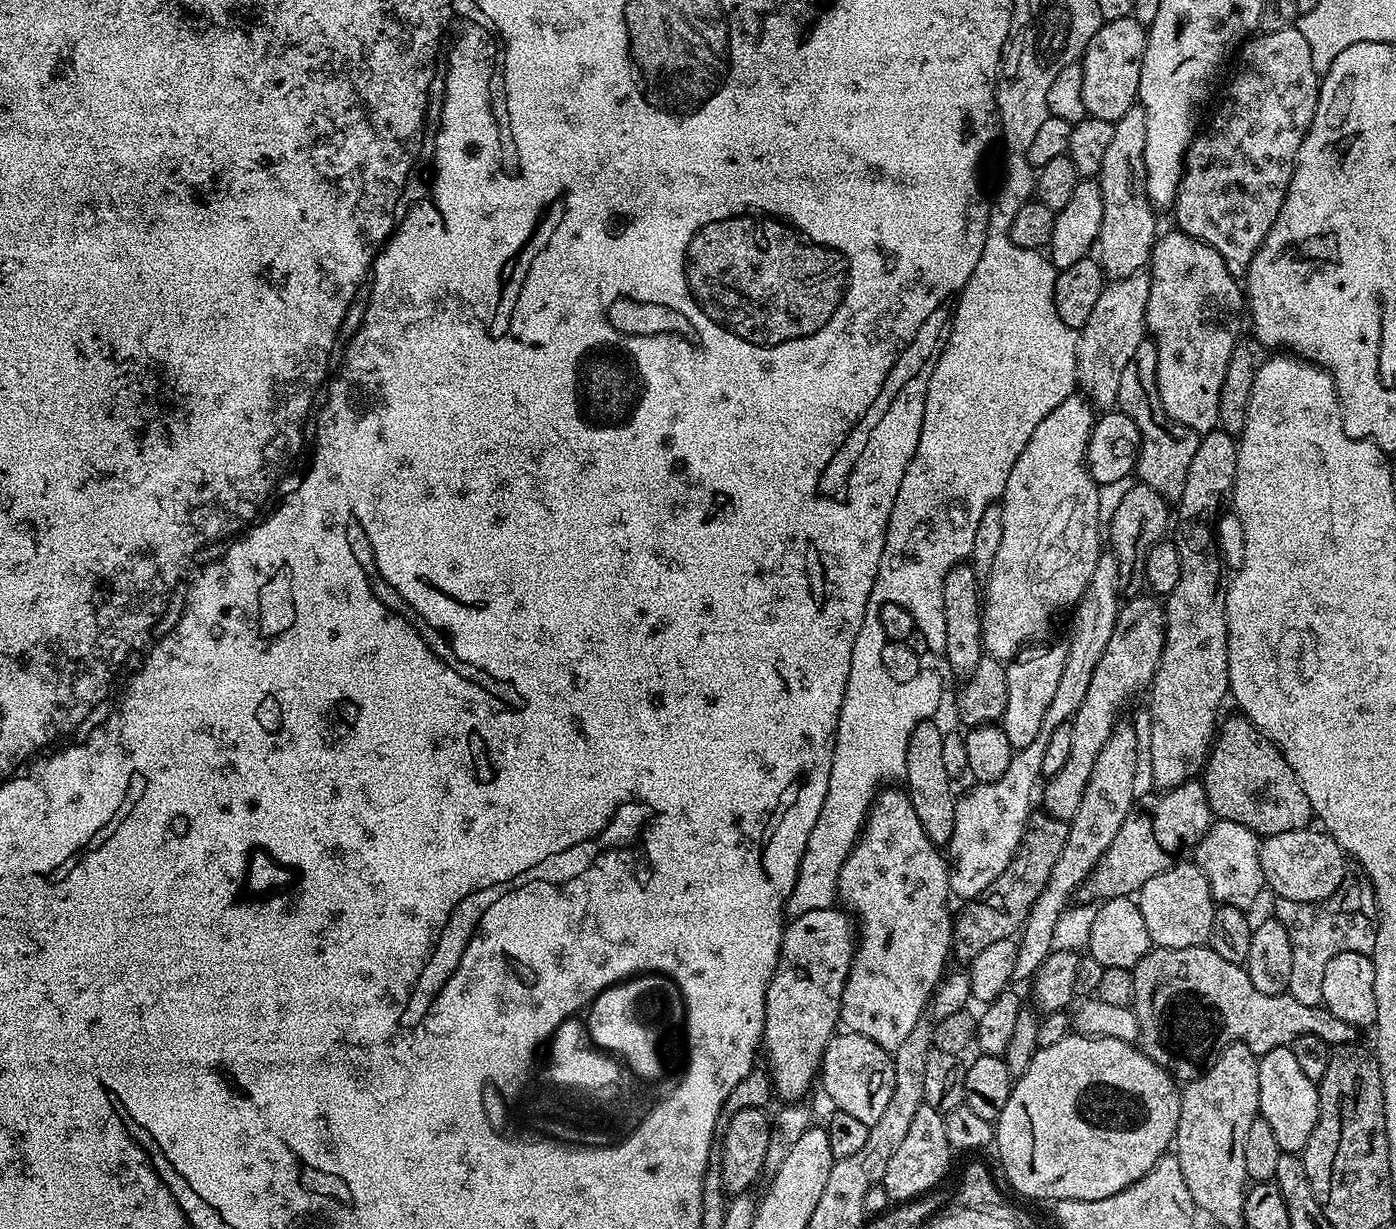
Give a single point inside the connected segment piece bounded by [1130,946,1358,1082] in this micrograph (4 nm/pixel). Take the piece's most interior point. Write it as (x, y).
(1190, 1003)

